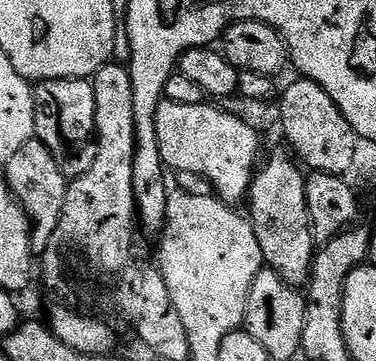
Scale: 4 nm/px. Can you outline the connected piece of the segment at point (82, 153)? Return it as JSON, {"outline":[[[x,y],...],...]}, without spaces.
{"outline":[[[43,79],[34,87],[34,134],[48,145],[67,180],[78,179],[96,161],[96,93],[90,79]]]}

